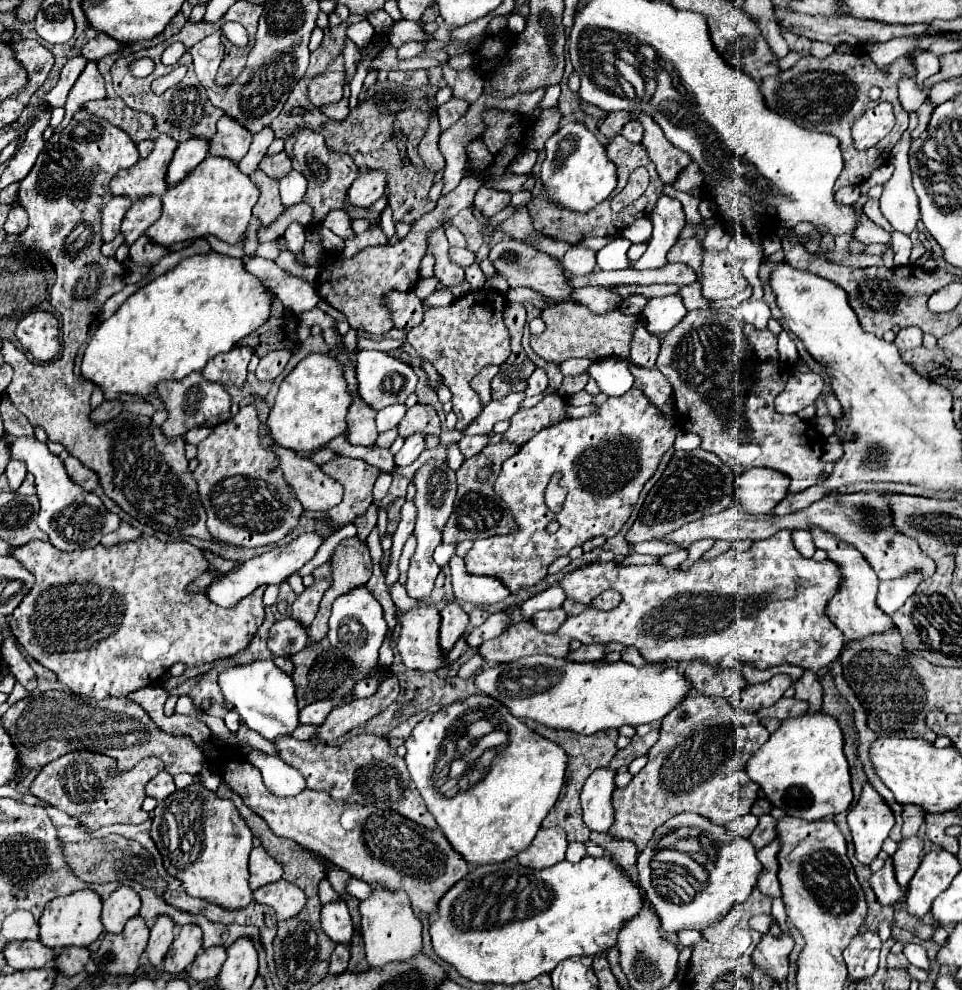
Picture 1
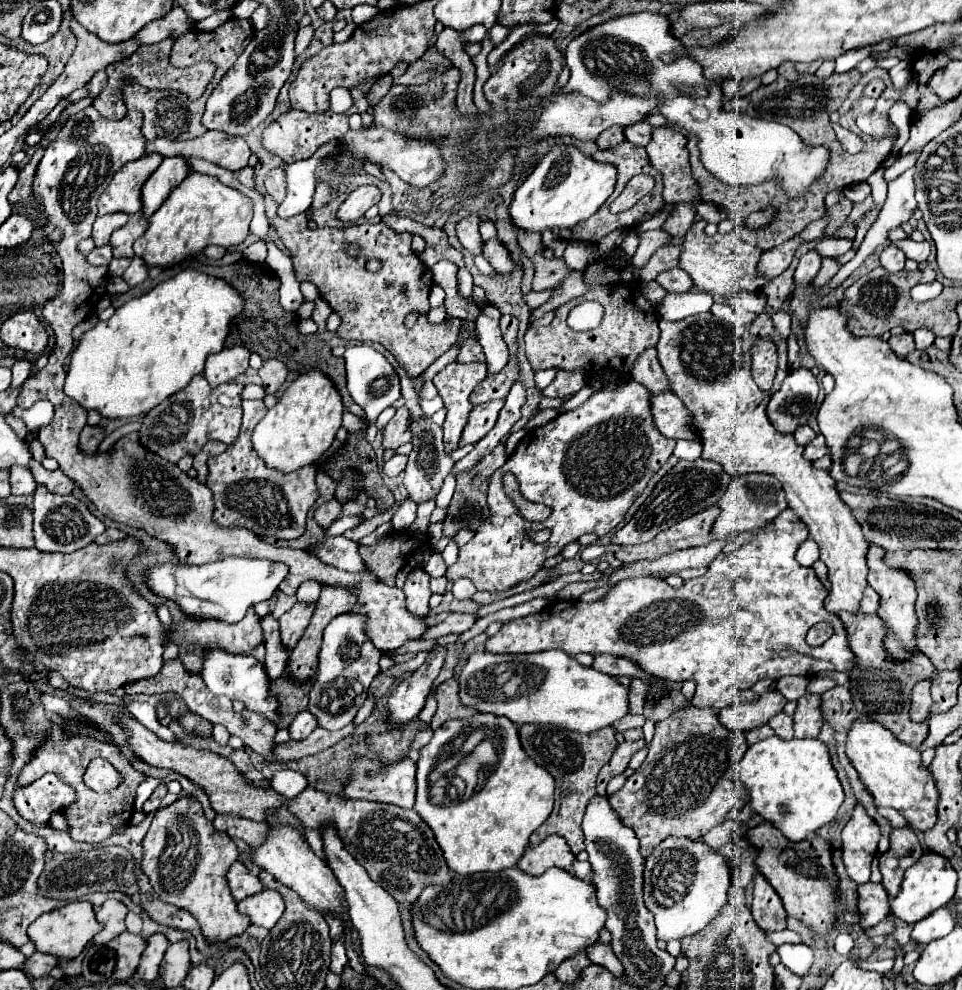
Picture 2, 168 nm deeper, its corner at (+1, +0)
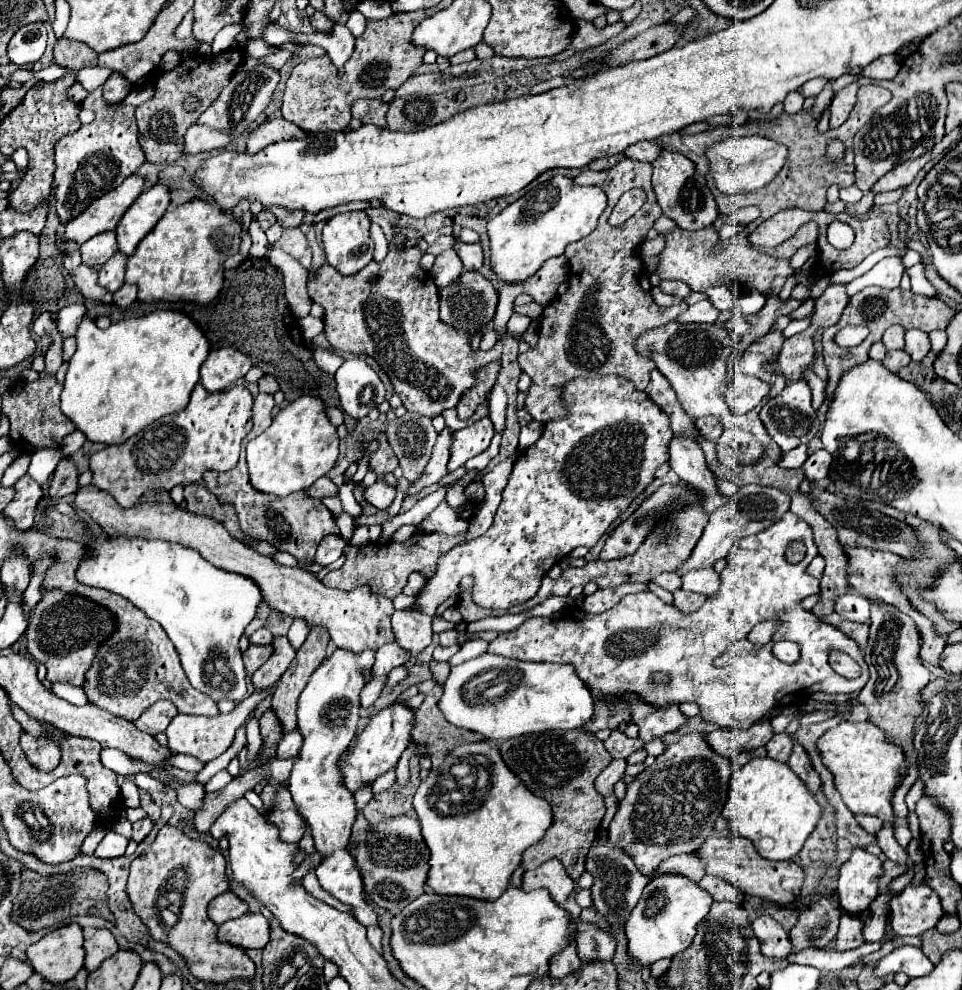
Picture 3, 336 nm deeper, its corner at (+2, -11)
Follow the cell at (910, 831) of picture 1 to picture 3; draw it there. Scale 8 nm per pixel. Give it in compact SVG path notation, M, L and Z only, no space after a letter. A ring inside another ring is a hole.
M855 815L855 819L857 819L857 823L865 829L865 831L869 831L869 833L875 833L875 829L879 829L881 827L881 819L877 819L877 817L873 817L873 815Z

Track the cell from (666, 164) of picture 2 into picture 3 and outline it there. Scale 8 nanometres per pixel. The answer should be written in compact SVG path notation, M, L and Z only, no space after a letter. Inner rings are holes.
M661 151L657 161L653 163L651 183L653 183L653 193L657 203L661 205L663 213L677 223L677 227L693 231L693 229L703 229L715 223L719 215L715 197L709 191L705 177L695 177L695 165L685 155Z

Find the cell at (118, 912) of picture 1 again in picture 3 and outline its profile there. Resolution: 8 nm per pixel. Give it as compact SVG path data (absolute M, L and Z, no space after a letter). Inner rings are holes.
M97 929L93 939L85 941L85 969L87 973L93 973L93 969L99 969L99 965L109 959L113 953L119 951L115 937L107 929Z

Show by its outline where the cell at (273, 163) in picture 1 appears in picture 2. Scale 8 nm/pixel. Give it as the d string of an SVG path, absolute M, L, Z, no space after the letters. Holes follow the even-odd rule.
M272 168L272 170L266 174L264 184L266 184L268 194L270 194L276 202L282 202L282 200L284 200L284 194L286 194L286 170L284 170L284 168Z

